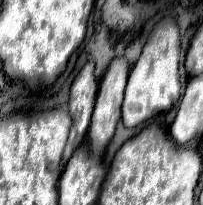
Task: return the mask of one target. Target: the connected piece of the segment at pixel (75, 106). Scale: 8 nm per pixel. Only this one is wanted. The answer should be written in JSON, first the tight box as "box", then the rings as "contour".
{"box":[62,61,98,163],"contour":[[[88,61],[78,77],[74,79],[72,87],[70,87],[70,101],[68,101],[68,113],[72,115],[72,131],[62,155],[62,163],[66,163],[72,157],[72,151],[76,151],[76,147],[80,147],[80,143],[86,137],[88,125],[90,125],[90,117],[94,111],[94,99],[98,93],[98,79],[94,75],[94,61]]]}

